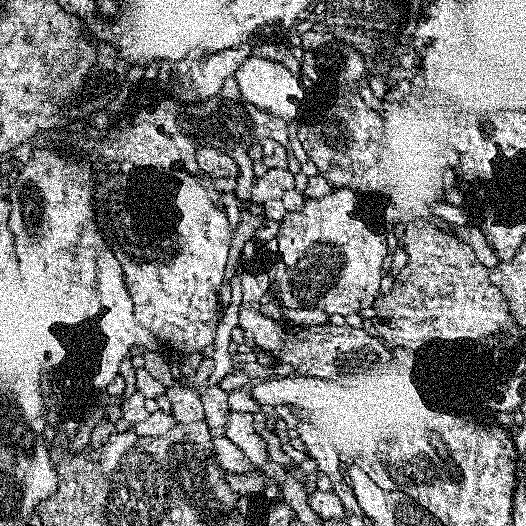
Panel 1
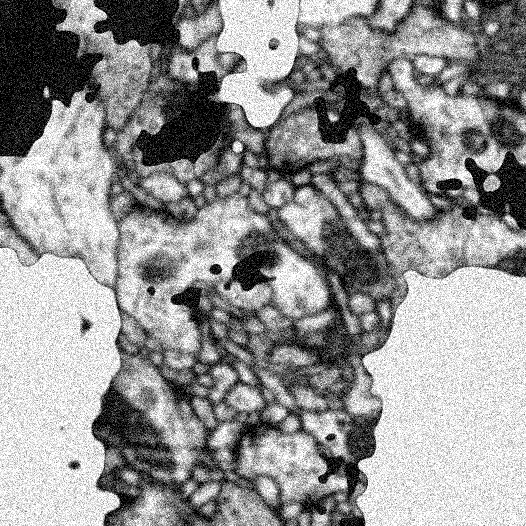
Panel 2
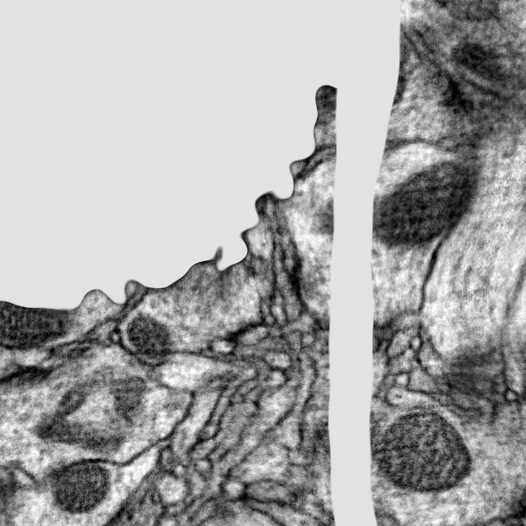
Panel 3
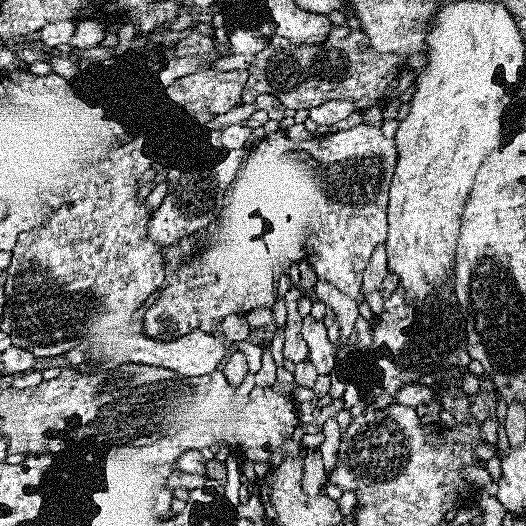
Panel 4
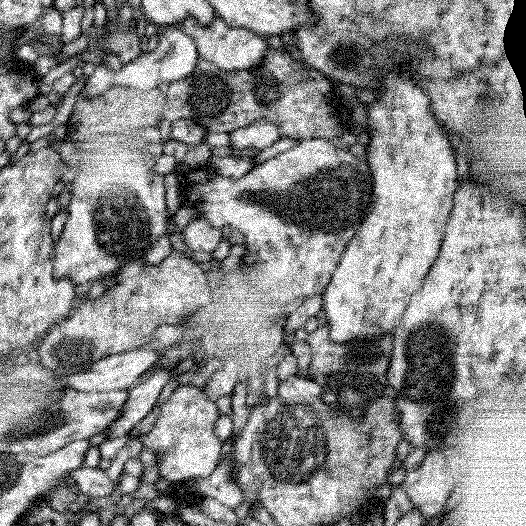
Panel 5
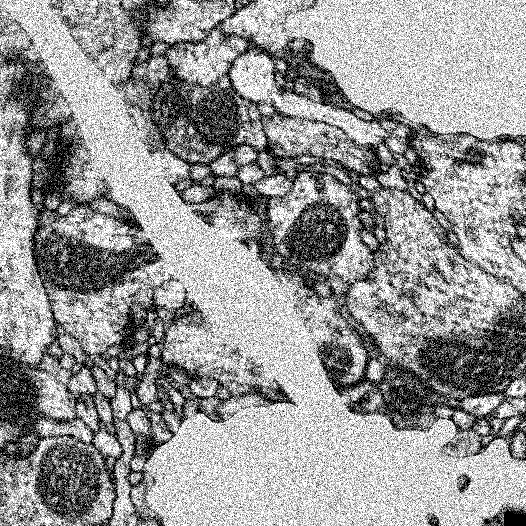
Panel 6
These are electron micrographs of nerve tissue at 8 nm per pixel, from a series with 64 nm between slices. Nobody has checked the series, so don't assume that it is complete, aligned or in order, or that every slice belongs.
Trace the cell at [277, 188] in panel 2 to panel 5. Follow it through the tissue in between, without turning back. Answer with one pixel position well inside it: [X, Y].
[164, 165]

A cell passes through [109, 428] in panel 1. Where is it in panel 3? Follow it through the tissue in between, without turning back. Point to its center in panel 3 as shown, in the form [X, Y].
[464, 401]

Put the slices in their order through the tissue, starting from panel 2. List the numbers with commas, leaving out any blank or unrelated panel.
2, 4, 6, 5, 3, 1

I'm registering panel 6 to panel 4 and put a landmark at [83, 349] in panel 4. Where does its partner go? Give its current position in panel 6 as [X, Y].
[426, 388]

